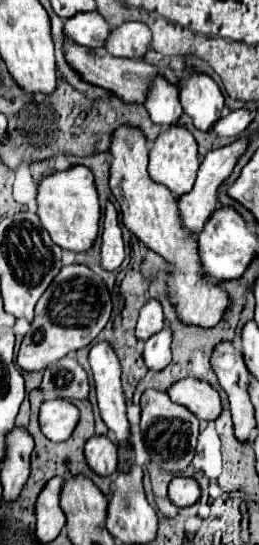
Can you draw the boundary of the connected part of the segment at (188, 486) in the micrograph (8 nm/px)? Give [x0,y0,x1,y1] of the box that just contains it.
[169,477,201,507]

